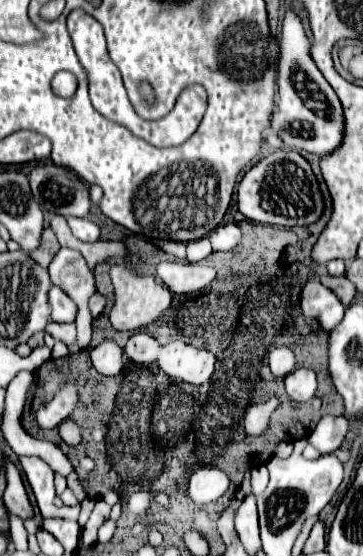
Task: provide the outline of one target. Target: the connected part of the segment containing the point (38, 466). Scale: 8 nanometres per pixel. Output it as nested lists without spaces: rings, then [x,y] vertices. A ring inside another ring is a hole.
[[[22,456],[20,464],[22,464],[22,470],[24,470],[24,474],[26,474],[26,478],[28,478],[28,482],[34,490],[40,514],[44,518],[77,521],[80,505],[74,507],[62,506],[62,508],[54,506],[56,492],[54,492],[54,472],[52,472],[52,468],[44,460],[28,458],[28,456]]]

